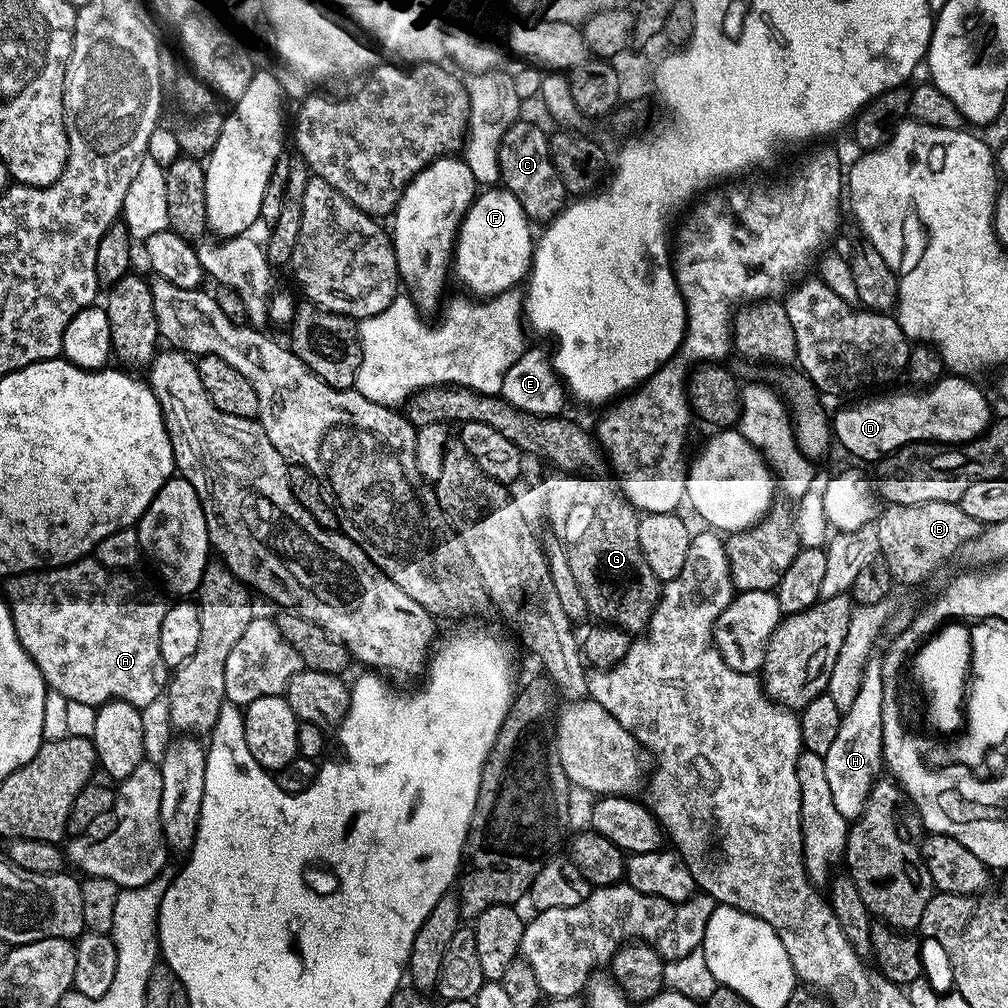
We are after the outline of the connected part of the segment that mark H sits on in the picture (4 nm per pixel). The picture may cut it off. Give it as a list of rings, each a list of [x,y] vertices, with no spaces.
[[[869,659],[858,686],[854,702],[841,715],[838,734],[830,750],[824,755],[826,779],[830,782],[830,794],[834,794],[834,806],[842,818],[853,821],[859,818],[868,801],[868,795],[876,781],[881,779],[885,767],[883,758],[882,714],[886,703],[886,673],[881,661]]]

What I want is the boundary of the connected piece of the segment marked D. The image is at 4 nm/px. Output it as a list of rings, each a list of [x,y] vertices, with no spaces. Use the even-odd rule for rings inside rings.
[[[950,374],[927,390],[911,390],[882,396],[832,416],[830,425],[836,442],[860,460],[878,462],[891,452],[912,443],[960,444],[987,431],[992,422],[990,406],[983,392],[967,377]]]

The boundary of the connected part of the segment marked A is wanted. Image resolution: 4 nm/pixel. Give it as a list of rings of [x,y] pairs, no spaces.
[[[95,558],[75,560],[72,564],[52,566],[47,570],[13,574],[7,577],[3,584],[4,592],[2,592],[2,596],[3,599],[8,601],[8,609],[14,622],[14,630],[18,634],[18,642],[22,642],[26,654],[30,654],[30,658],[38,666],[45,685],[55,695],[64,696],[73,705],[92,704],[91,706],[99,706],[105,704],[107,700],[121,700],[122,702],[130,702],[141,710],[148,710],[148,707],[159,696],[161,699],[165,695],[170,679],[170,669],[166,662],[163,661],[162,650],[158,647],[158,633],[162,631],[162,618],[166,618],[166,610],[170,607],[170,604],[169,601],[164,601],[160,597],[161,589],[159,587],[157,587],[158,589],[151,588],[150,585],[143,584],[140,580],[135,580],[132,574],[127,571],[113,570],[102,566]]]

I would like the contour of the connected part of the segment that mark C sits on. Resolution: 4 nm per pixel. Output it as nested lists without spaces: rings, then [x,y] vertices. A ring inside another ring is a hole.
[[[521,118],[508,127],[498,152],[503,187],[511,190],[514,198],[522,202],[522,210],[533,222],[554,220],[566,207],[566,193],[562,178],[558,178],[558,170],[554,170],[554,162],[550,158],[548,138],[547,131],[543,132],[538,125]]]

